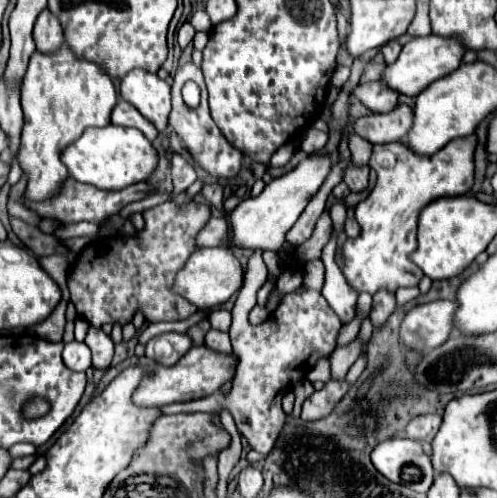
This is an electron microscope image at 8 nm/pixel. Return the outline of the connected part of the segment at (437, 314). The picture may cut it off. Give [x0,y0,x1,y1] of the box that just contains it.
[399,300,457,350]

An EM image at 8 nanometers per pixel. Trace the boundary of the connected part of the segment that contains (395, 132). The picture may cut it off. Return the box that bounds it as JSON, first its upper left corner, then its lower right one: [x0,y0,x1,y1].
[355,104,413,144]

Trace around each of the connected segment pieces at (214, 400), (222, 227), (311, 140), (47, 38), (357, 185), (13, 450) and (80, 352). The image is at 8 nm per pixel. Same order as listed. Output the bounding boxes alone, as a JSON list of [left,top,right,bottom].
[[161,262,341,454],[197,218,229,246],[303,128,329,154],[33,10,63,54],[345,166,369,192],[9,443,36,459],[63,340,91,372]]

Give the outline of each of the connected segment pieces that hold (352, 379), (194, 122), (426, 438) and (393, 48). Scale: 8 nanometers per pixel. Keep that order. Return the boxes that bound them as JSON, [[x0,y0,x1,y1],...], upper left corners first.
[[346,353,367,384],[169,62,243,178],[407,414,441,442],[381,40,401,64]]

